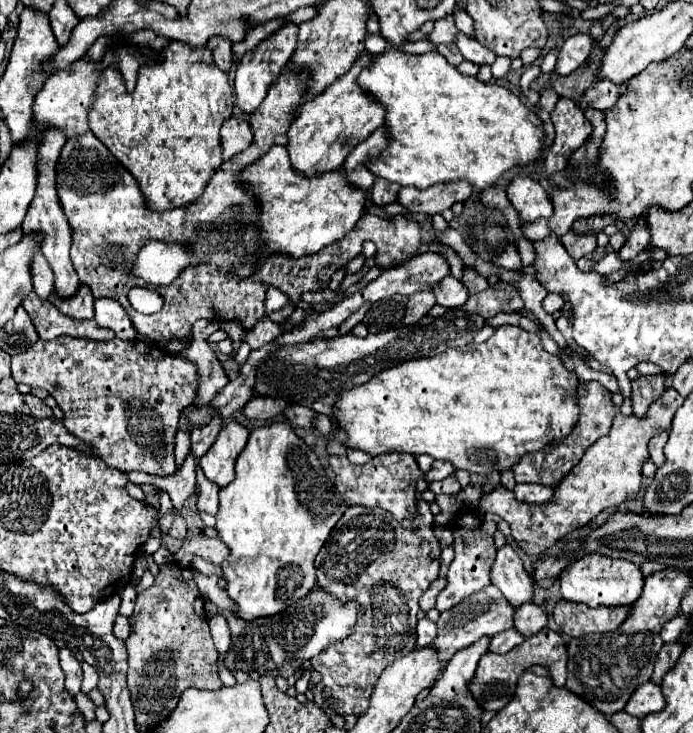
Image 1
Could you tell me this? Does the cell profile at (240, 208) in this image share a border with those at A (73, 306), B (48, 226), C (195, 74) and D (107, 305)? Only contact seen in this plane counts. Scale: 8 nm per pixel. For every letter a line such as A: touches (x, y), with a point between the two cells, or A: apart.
A: touches (90, 289)
B: touches (65, 214)
C: touches (138, 181)
D: touches (122, 308)

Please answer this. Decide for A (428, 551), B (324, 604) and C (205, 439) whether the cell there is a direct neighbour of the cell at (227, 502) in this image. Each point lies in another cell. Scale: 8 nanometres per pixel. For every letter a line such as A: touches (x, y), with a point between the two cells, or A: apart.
A: touches (316, 555)
B: touches (276, 613)
C: apart

